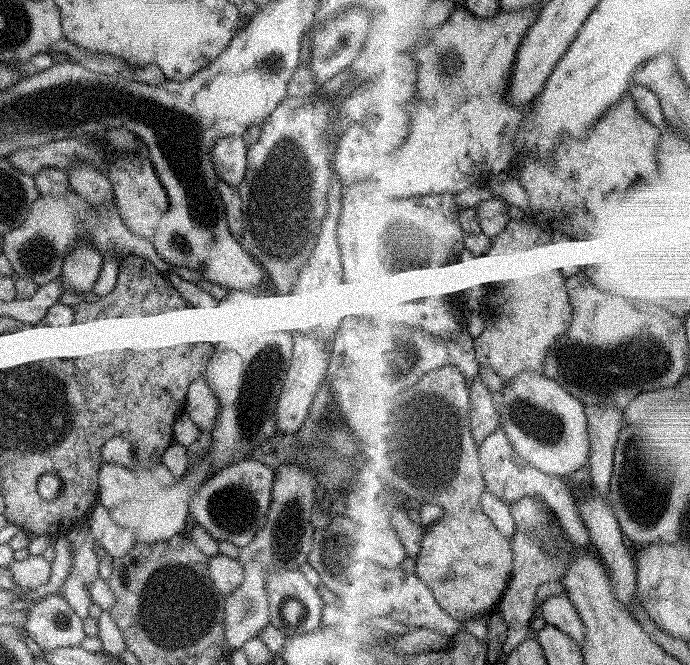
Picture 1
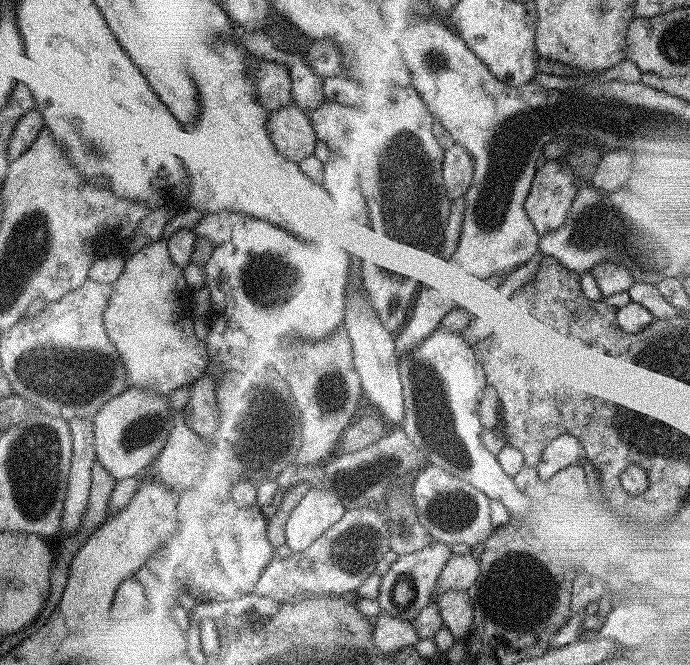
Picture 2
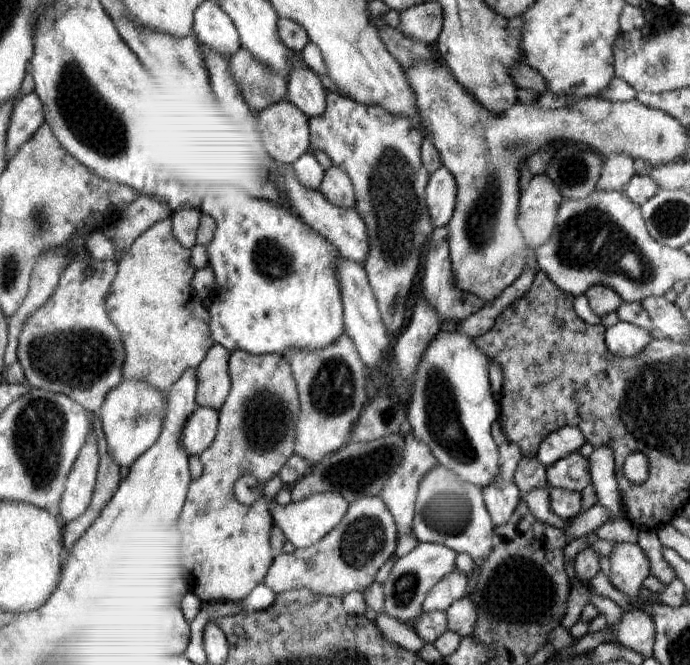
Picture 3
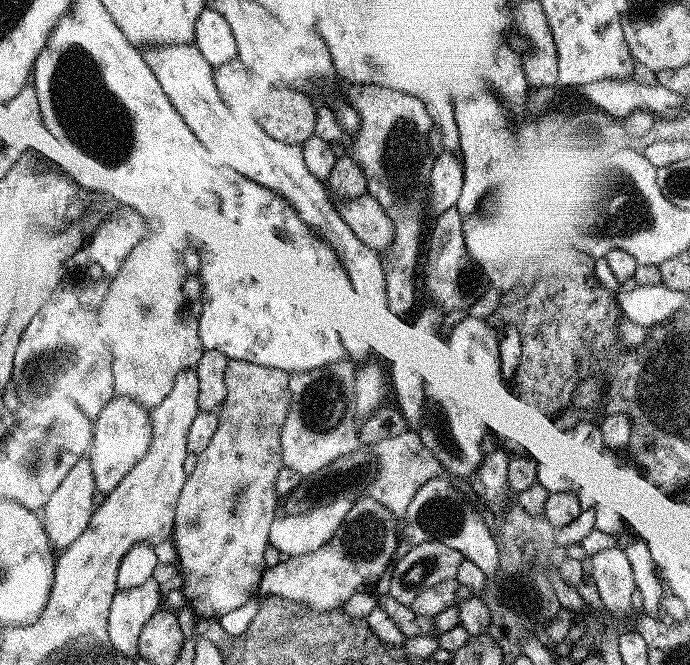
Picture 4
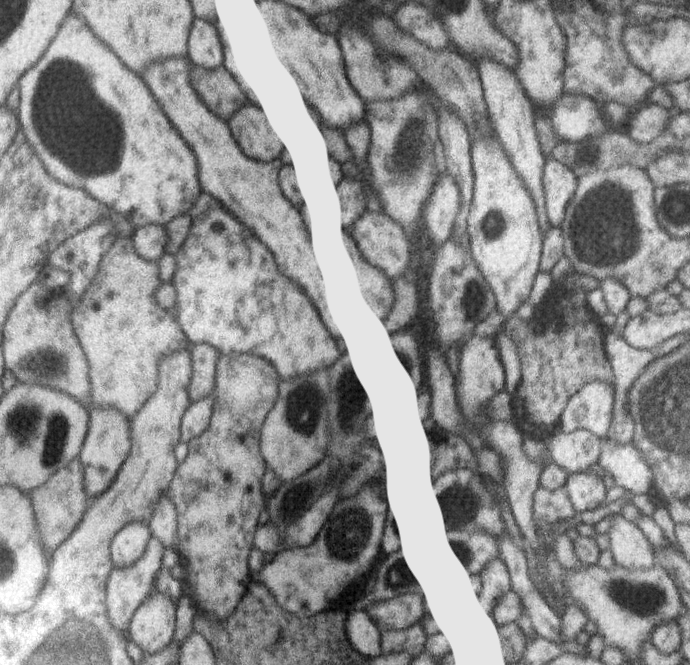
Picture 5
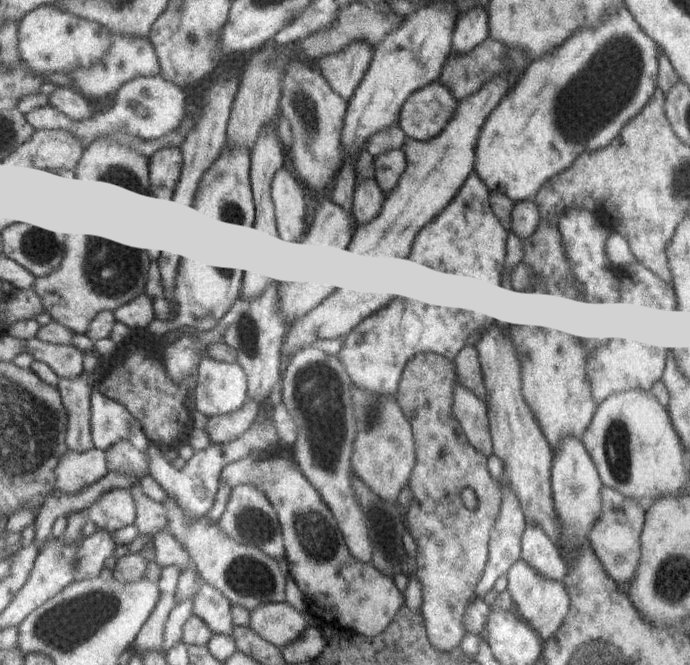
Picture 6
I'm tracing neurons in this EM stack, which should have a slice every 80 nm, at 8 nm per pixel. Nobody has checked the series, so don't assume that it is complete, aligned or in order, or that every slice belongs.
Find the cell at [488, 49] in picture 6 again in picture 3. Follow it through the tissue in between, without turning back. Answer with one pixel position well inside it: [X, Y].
[263, 87]

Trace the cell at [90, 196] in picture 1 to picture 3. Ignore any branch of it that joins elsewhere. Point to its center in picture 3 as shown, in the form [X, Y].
[618, 171]

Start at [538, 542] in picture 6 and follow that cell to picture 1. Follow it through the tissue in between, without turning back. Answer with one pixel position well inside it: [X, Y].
[557, 611]

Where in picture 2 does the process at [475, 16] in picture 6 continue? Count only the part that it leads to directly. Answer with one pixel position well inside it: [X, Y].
[207, 18]

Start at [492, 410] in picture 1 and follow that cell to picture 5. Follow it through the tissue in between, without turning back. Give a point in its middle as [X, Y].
[206, 359]

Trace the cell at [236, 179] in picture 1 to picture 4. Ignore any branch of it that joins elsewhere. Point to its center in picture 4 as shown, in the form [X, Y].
[448, 177]

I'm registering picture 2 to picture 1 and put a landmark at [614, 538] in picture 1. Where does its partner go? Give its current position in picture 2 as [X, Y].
[68, 537]

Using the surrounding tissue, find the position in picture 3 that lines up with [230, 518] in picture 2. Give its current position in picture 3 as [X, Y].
[234, 514]

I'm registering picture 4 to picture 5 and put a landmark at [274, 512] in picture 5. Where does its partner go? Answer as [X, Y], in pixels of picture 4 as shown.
[288, 514]

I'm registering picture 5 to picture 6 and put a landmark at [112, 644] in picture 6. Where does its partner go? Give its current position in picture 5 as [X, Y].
[596, 621]

